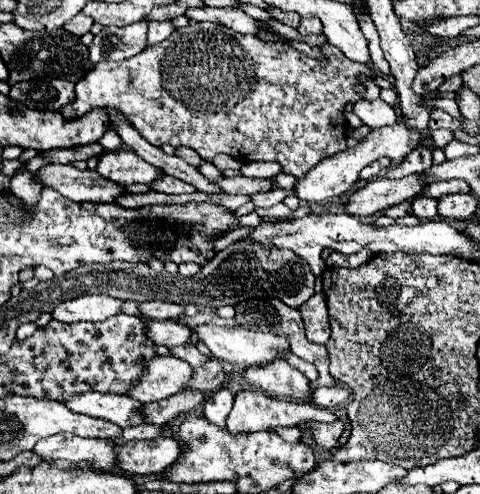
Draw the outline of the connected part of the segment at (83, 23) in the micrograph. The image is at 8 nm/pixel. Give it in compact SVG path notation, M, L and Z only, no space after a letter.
M76 14L70 22L66 22L64 24L64 30L68 30L68 32L72 32L74 36L84 36L86 32L90 32L90 28L92 28L92 24L94 24L94 20L92 18L88 18L86 14Z

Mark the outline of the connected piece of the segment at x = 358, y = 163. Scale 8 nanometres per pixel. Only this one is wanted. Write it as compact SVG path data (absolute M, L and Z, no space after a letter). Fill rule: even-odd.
M402 114L396 120L396 124L372 130L354 148L348 148L348 150L338 152L336 156L332 156L328 160L322 160L316 168L312 168L308 172L308 176L304 176L302 180L296 182L294 190L296 190L296 194L298 194L300 200L308 200L308 202L324 202L328 198L340 196L340 194L344 194L346 190L350 190L358 182L362 168L366 168L368 164L372 164L374 160L378 160L382 156L388 156L388 158L392 158L398 164L398 162L402 162L420 144L420 140L422 140L420 132L418 130L410 130L406 126L406 116Z

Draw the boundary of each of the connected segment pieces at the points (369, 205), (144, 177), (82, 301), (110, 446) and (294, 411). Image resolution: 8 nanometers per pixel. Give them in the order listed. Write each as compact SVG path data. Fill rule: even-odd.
M424 172L398 178L398 180L372 180L350 198L346 210L354 216L370 216L396 206L400 202L412 200L414 196L424 194L428 182L424 180Z
M124 148L114 152L104 152L104 156L100 156L98 160L96 170L100 172L100 176L116 180L118 184L124 184L124 186L130 186L136 182L150 184L164 176L160 168L142 160L134 150L124 150Z
M86 294L74 300L60 302L54 310L52 316L54 320L60 322L102 322L112 316L118 316L122 312L124 300L104 296L104 294Z
M68 432L40 440L40 444L36 444L34 452L40 454L46 462L68 460L72 464L78 464L82 460L88 460L100 470L112 470L118 464L114 440L80 438L80 436L68 434Z
M244 390L238 392L234 398L234 408L226 420L228 430L238 436L238 434L250 434L250 432L258 432L258 430L276 430L282 426L300 426L304 422L310 420L318 420L318 422L334 422L336 416L326 410L326 408L318 408L314 404L302 404L302 402L290 402L284 398L272 398L266 396L264 392L252 392L252 390Z

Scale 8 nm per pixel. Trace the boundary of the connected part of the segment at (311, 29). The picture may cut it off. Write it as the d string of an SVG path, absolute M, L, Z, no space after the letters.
M316 16L302 18L302 20L300 20L300 26L298 26L298 32L300 32L302 36L306 36L306 34L320 34L320 32L322 32L322 22L320 22L320 18L316 18Z

